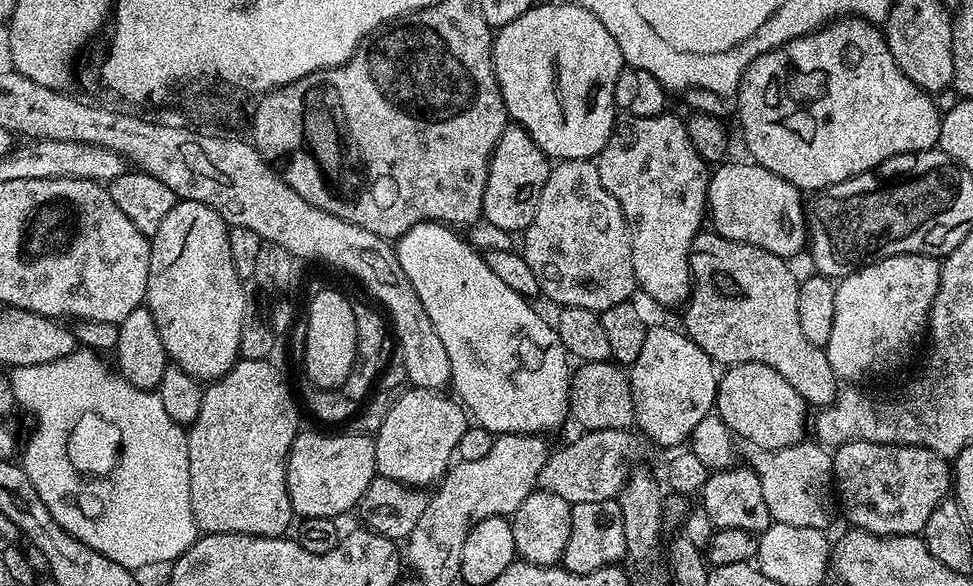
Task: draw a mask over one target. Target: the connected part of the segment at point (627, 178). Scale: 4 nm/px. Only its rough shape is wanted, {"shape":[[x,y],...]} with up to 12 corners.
{"shape":[[621,119],[595,166],[639,291],[690,295],[710,168],[687,123]]}

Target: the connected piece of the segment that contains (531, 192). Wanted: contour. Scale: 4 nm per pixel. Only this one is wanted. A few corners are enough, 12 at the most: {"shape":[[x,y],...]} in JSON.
{"shape":[[509,126],[488,160],[483,219],[523,233],[550,158]]}

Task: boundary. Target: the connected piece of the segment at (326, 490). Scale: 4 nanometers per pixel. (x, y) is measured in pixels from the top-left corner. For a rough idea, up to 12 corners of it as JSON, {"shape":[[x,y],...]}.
{"shape":[[301,430],[286,482],[297,517],[357,507],[377,475],[371,435]]}

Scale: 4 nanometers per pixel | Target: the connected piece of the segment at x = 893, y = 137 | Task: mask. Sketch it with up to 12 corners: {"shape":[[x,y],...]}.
{"shape":[[875,23],[764,52],[749,157],[816,194],[940,143]]}

